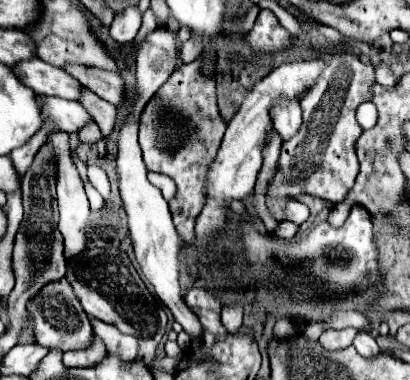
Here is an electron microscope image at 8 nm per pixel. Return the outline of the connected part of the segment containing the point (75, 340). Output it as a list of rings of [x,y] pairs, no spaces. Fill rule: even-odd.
[[[62,278],[58,282],[50,282],[34,296],[34,300],[28,304],[28,312],[34,322],[34,334],[36,342],[44,348],[58,348],[62,352],[76,350],[76,348],[88,348],[92,344],[92,326],[86,316],[86,312],[80,308],[78,298],[72,292],[72,286]]]

